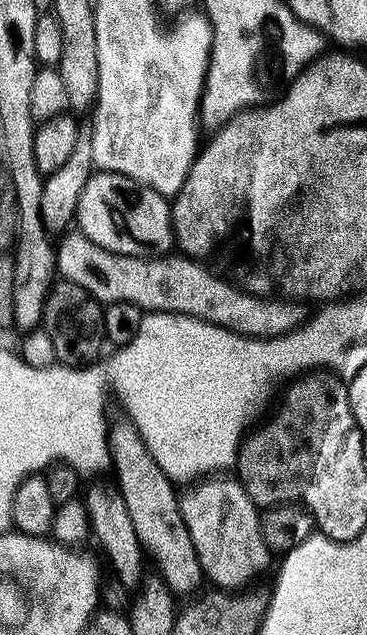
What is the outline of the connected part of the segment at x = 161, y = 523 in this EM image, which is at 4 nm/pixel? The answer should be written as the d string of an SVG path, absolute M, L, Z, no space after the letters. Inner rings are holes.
M121 419L109 426L110 464L113 480L124 499L124 507L128 507L128 516L132 518L132 527L136 527L138 542L143 547L145 556L158 564L157 576L168 586L171 593L197 594L204 585L204 574L200 567L200 559L196 555L196 547L192 547L192 535L188 535L188 527L178 506L180 493L175 482L160 471L160 463L152 459L140 431L128 419Z

